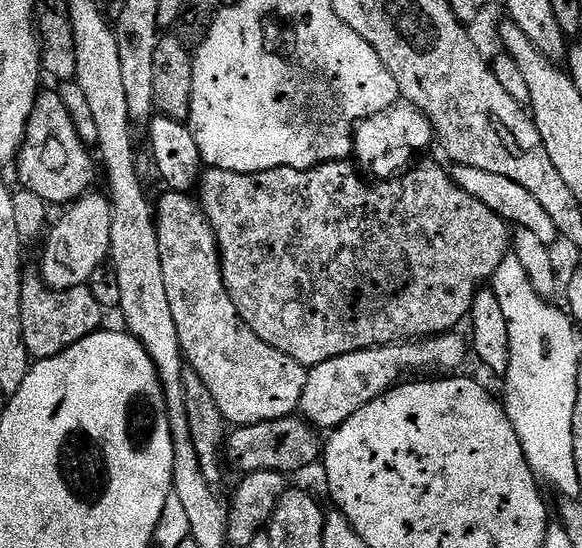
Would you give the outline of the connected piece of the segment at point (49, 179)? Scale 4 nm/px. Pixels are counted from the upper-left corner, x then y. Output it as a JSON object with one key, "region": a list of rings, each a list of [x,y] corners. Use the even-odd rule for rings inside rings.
{"region":[[[45,89],[38,94],[27,121],[25,140],[21,142],[21,150],[17,153],[16,167],[17,175],[21,178],[20,186],[35,193],[35,197],[43,197],[43,201],[50,205],[74,203],[76,199],[94,190],[93,182],[97,175],[99,179],[94,152],[79,137],[75,121],[71,121],[71,113],[67,113],[67,105],[63,105],[56,90]]]}

